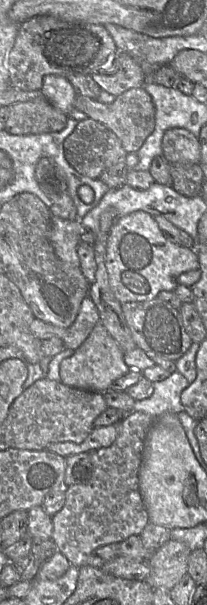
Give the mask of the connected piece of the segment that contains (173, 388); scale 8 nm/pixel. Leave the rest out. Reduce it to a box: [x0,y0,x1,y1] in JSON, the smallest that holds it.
[134,370,191,417]

